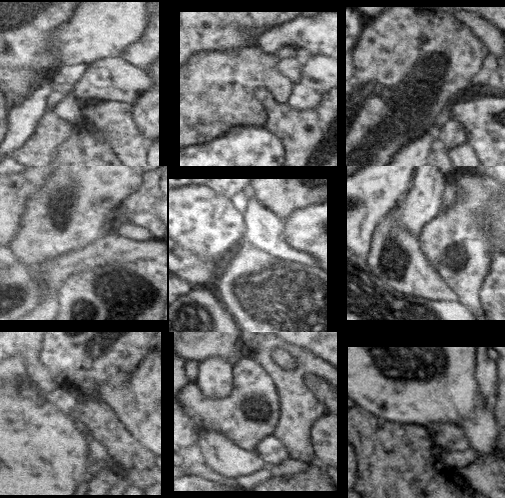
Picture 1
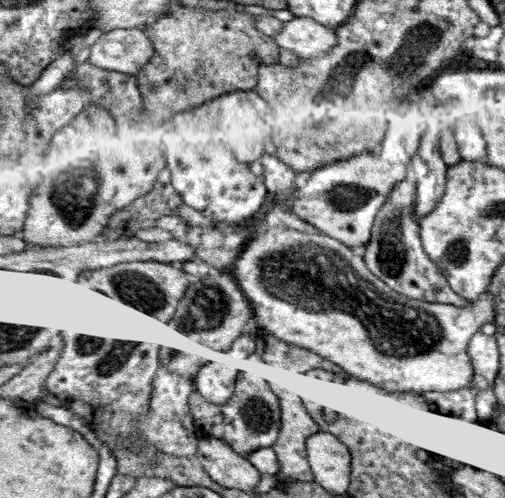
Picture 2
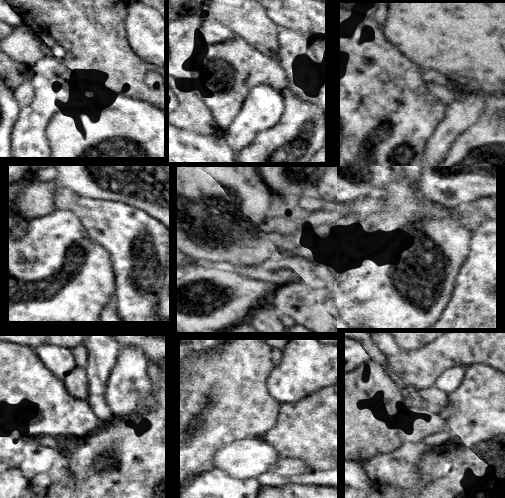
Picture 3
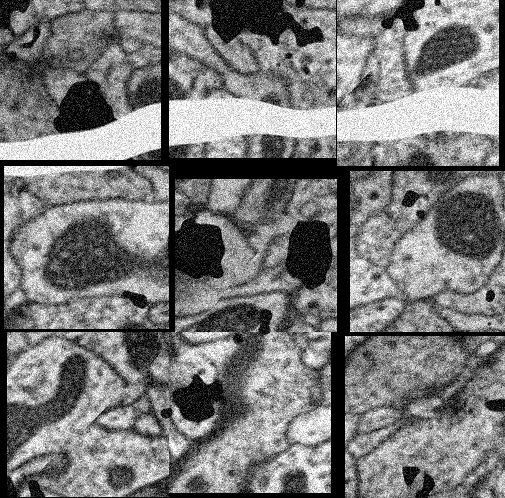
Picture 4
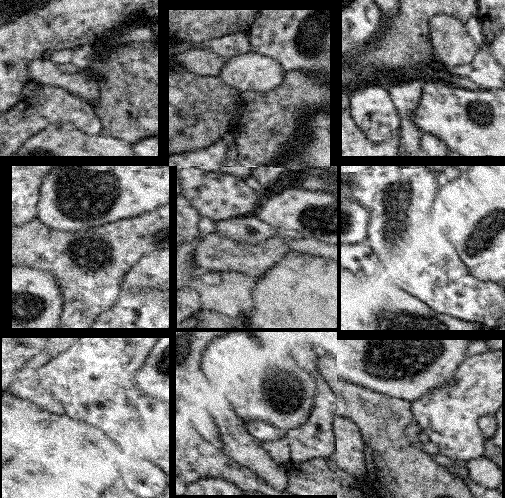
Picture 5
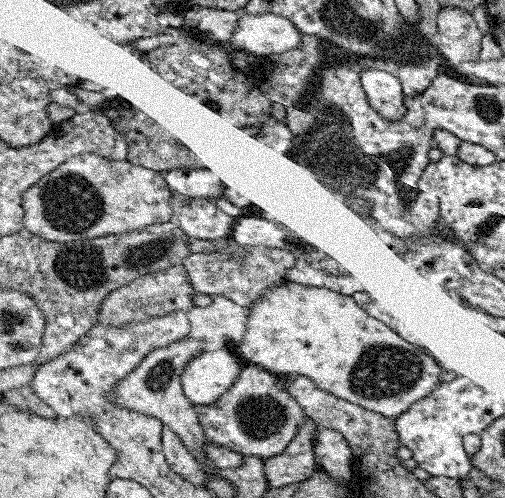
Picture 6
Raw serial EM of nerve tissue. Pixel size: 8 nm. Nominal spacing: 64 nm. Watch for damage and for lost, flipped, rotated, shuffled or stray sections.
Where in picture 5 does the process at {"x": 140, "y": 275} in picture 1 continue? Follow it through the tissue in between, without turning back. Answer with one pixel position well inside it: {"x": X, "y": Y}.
{"x": 96, "y": 380}

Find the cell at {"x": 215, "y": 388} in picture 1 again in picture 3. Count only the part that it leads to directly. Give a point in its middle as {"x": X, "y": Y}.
{"x": 261, "y": 107}

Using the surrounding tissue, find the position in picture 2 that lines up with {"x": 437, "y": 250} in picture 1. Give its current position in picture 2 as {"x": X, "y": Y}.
{"x": 436, "y": 251}

